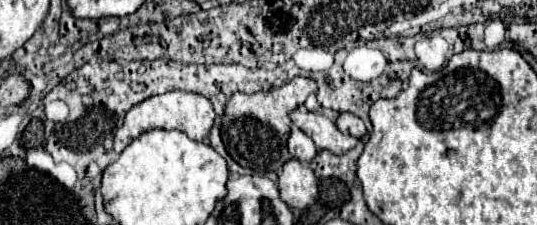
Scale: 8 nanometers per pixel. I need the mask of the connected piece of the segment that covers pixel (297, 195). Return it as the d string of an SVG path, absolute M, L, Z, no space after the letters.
M298 159L284 163L282 173L278 175L278 189L282 201L292 209L306 209L318 197L318 181L312 169Z

